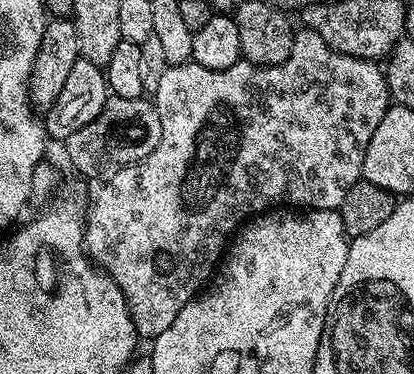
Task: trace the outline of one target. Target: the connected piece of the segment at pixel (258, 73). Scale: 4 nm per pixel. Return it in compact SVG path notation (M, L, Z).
M300 28L296 30L292 55L281 66L255 66L252 62L241 60L230 64L230 68L221 70L202 68L194 61L164 68L160 79L156 82L154 105L158 112L158 120L162 120L162 140L158 140L158 148L154 148L154 152L150 152L150 156L146 156L141 162L122 168L122 172L118 172L101 185L104 187L97 192L92 206L90 202L84 228L84 248L88 252L88 257L104 273L112 277L118 288L122 288L128 301L130 316L136 325L136 333L141 339L148 338L147 340L162 336L162 332L166 332L166 328L174 324L178 312L182 312L182 308L186 308L186 304L209 285L210 279L217 273L218 263L230 239L253 216L271 211L275 207L272 205L282 201L283 198L292 205L289 206L292 208L339 210L346 192L350 192L350 188L361 181L362 160L366 156L370 136L374 136L374 128L378 128L382 116L388 111L390 97L385 71L375 61L334 52L334 48L330 48L330 44L326 44L326 40L318 36L318 32Z

